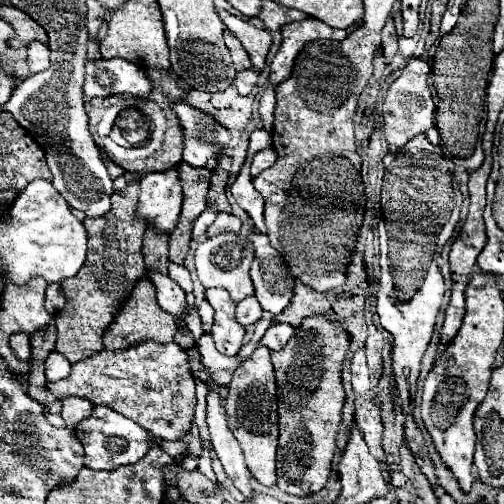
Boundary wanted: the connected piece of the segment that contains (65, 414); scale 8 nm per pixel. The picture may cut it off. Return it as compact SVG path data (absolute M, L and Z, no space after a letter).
M66 396L62 400L62 418L66 420L68 428L74 428L80 420L84 420L86 416L92 414L94 404L80 398L80 396Z

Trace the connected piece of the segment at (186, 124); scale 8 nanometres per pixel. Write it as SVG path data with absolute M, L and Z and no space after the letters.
M184 100L172 104L184 134L184 162L196 168L206 166L206 162L214 156L220 156L224 146L230 142L230 134L226 128L220 128L208 112L194 110Z

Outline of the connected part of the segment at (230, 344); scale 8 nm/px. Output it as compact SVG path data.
M206 290L206 300L216 312L212 334L218 352L236 356L244 344L244 326L236 320L236 304L226 290Z

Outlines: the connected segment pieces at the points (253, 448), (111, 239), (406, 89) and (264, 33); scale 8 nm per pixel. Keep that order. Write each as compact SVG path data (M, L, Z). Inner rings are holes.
M260 344L252 352L252 356L236 368L228 386L228 396L224 400L228 426L244 450L246 466L252 472L252 476L264 486L276 484L276 448L278 448L276 378L270 354L272 352Z
M134 178L124 192L112 194L112 208L108 214L92 220L86 218L84 226L88 232L88 256L84 266L76 276L62 282L62 290L66 296L66 304L56 312L56 328L58 340L56 350L62 352L70 364L78 360L90 358L96 352L104 350L104 332L118 316L122 304L132 294L132 288L146 274L146 266L142 260L142 236L144 236L144 220L136 220L136 200L138 200L138 178Z
M412 58L402 70L402 74L398 76L398 80L392 82L392 86L388 88L388 94L382 104L382 122L384 122L386 142L390 144L390 152L396 152L416 134L426 132L434 122L434 102L432 102L432 94L426 82L428 72L430 72L430 66L424 60Z
M218 10L222 22L226 24L228 30L234 32L234 36L242 42L242 46L246 48L246 52L250 54L250 60L254 64L256 70L262 70L264 68L264 60L266 60L266 54L268 54L268 48L272 44L272 36L268 30L264 28L256 28L252 26L250 22L238 18L238 16L232 16L228 14L226 10Z

